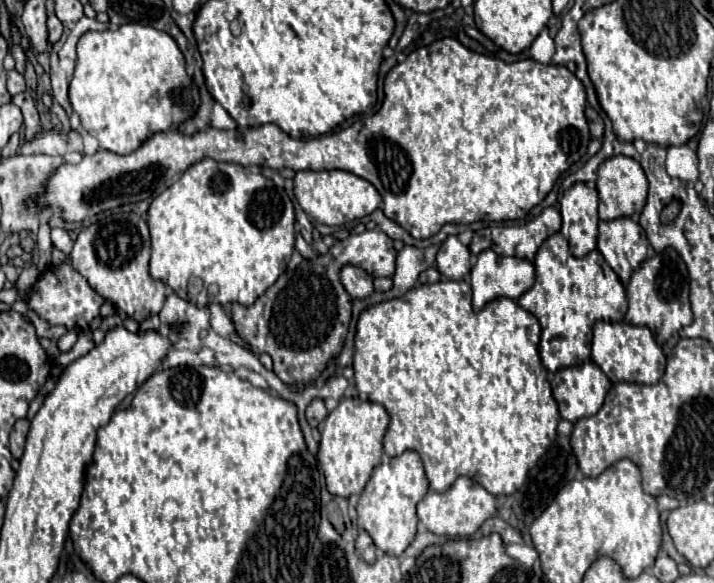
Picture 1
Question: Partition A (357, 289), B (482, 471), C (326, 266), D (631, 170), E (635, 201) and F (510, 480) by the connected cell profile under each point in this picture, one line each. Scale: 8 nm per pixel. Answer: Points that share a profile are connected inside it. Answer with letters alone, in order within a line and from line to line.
A
B F
C
D E

